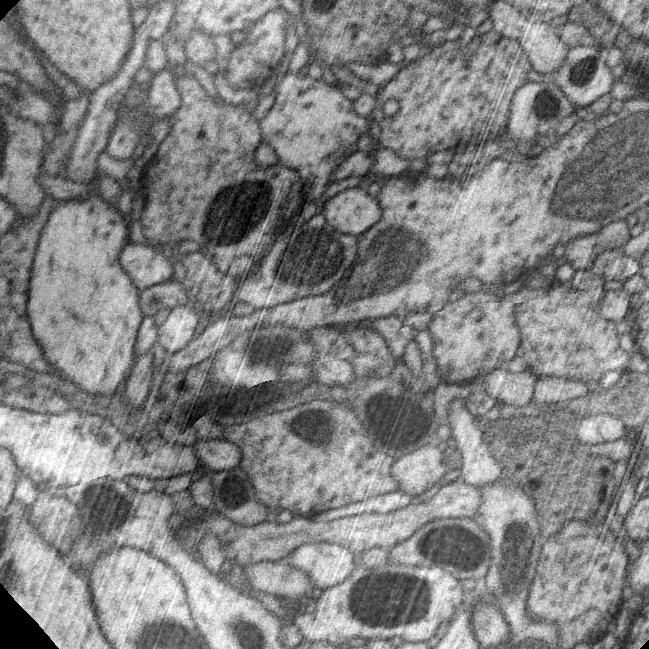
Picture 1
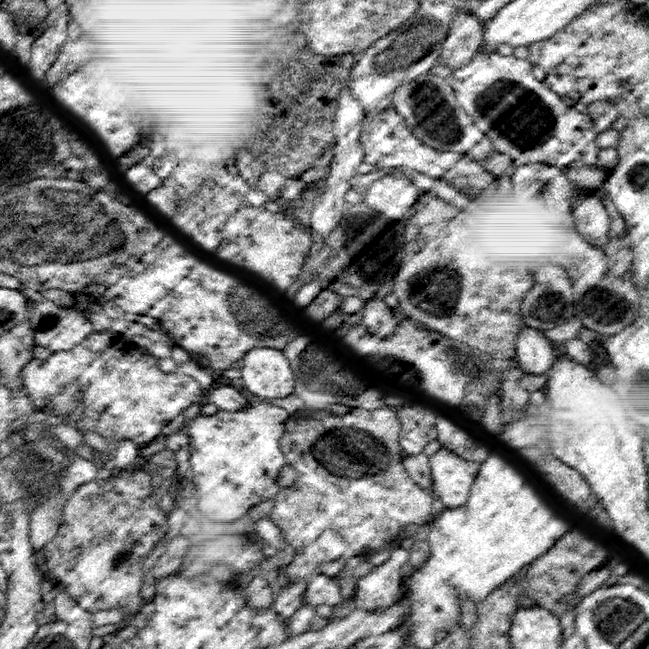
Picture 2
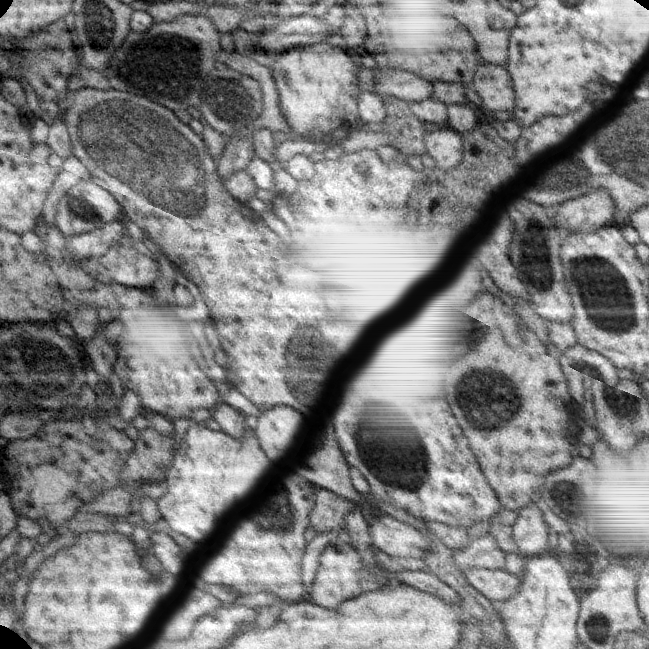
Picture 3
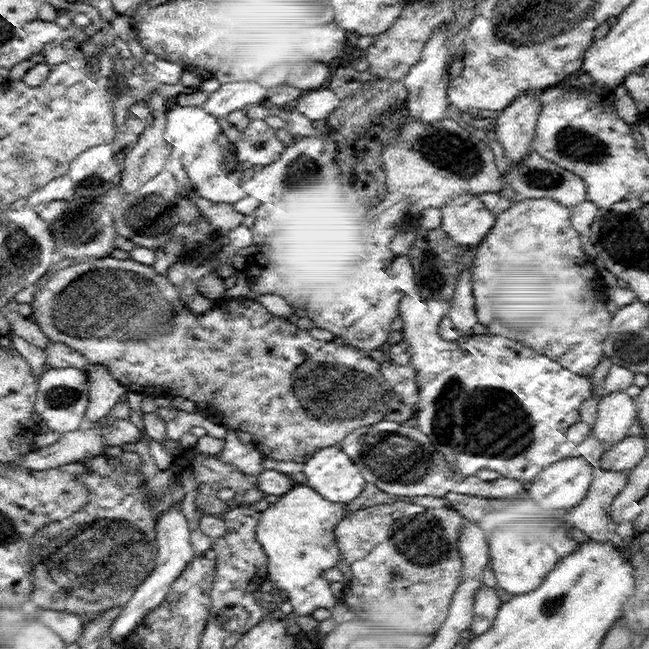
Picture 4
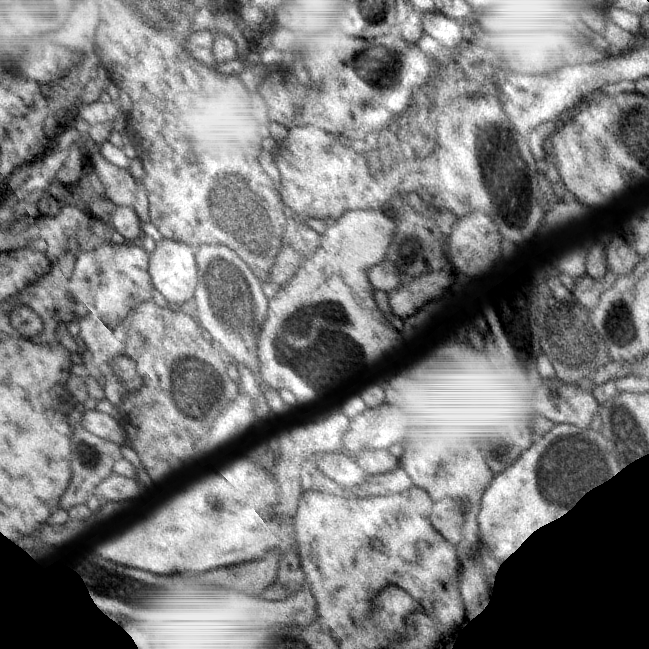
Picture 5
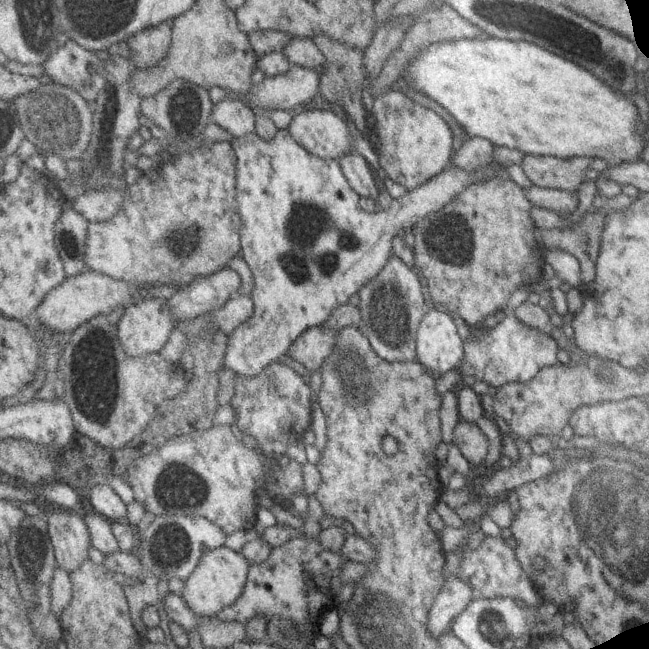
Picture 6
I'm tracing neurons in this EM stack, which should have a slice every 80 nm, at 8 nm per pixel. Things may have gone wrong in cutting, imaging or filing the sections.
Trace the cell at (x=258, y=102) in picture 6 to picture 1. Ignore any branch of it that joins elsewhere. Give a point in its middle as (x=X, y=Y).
(x=218, y=455)

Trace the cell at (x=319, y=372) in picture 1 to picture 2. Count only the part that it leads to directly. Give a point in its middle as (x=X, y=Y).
(x=379, y=316)

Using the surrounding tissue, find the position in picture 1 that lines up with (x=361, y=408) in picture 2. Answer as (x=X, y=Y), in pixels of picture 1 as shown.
(x=259, y=252)

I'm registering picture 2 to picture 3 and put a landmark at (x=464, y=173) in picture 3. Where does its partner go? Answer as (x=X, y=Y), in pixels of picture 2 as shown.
(x=265, y=92)

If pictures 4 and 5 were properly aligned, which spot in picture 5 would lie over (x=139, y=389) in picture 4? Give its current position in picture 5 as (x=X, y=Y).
(x=101, y=57)

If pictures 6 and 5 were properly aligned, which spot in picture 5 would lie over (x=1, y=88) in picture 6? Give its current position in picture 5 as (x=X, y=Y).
(x=638, y=363)

